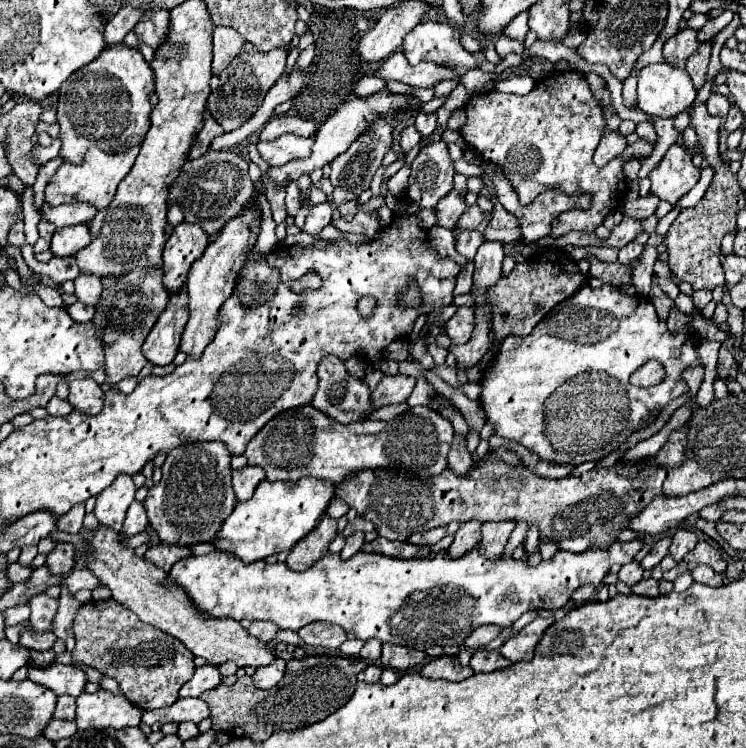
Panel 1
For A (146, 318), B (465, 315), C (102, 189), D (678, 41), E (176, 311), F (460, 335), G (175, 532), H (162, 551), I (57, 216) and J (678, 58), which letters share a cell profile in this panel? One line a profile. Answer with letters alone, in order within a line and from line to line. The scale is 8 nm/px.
A
B F
C
D J
E
G
H
I

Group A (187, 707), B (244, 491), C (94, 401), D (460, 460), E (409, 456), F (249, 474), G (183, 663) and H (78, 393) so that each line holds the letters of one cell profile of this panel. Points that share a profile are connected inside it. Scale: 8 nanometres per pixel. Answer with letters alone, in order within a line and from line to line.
A
B F
C H
D
E
G

